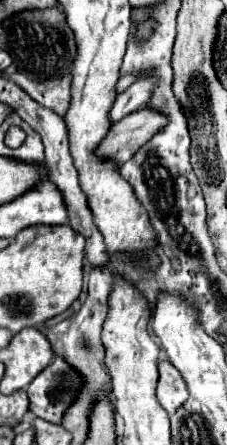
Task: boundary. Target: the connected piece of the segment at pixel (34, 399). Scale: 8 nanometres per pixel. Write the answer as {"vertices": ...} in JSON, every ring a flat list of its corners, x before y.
{"vertices":[[52,358,52,362,34,378,28,388,30,410,34,416,60,424,66,410,74,404,84,386,84,378,74,374,62,358]]}

